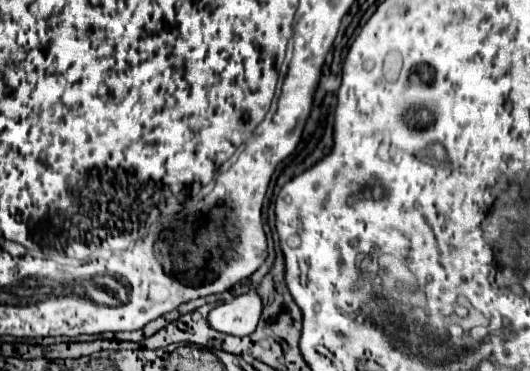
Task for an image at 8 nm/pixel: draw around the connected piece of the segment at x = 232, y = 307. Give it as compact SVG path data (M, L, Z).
M256 292L240 294L230 302L224 302L208 312L208 326L212 330L232 334L232 336L248 336L256 330L256 324L262 314L262 300Z

